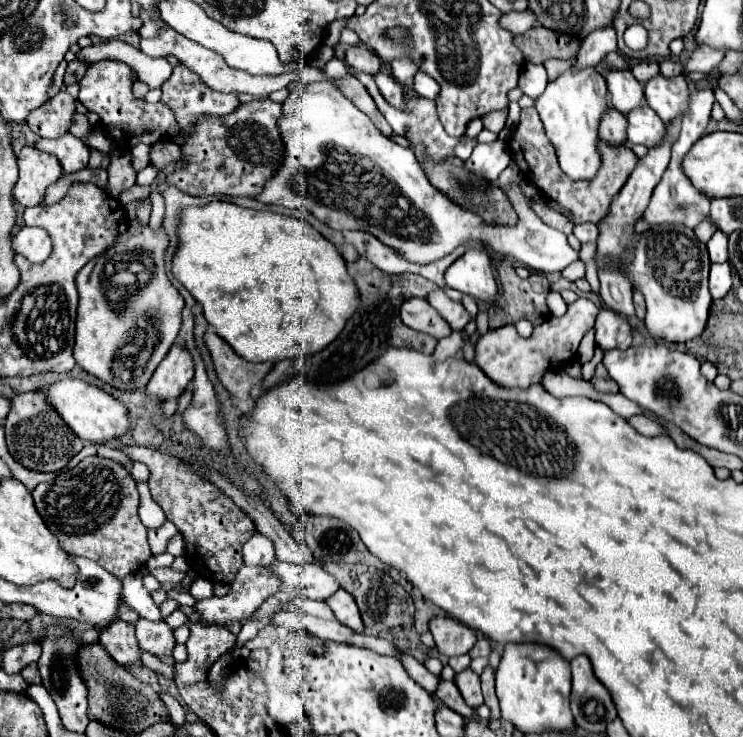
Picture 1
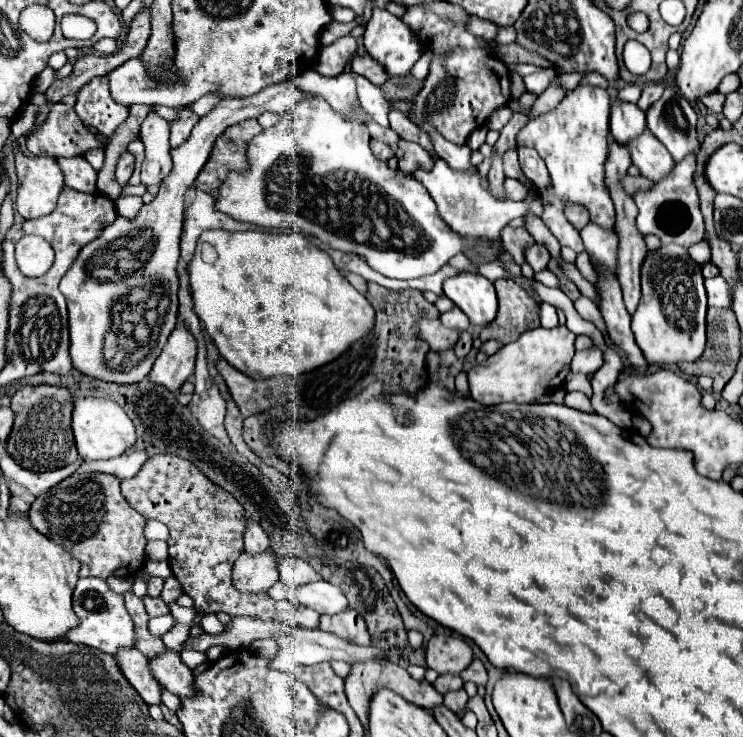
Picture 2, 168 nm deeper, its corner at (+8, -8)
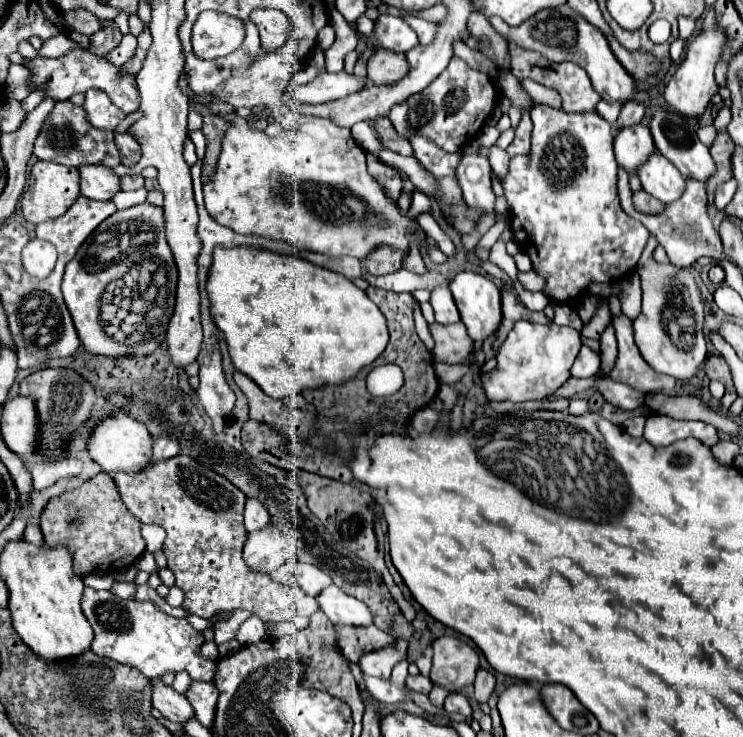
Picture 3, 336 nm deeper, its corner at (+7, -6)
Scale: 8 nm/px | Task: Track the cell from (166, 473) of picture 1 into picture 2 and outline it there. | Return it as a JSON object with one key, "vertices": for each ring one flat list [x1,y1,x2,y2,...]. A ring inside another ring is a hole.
{"vertices":[[156,454,144,462,134,478,122,480,122,494,146,520,154,518,168,526,168,564,184,594,194,600,192,608,196,614,226,612,230,616,254,616,282,624,304,624,304,618,310,616,310,610,298,604,298,600,276,602,266,592,246,594,234,588,232,568,244,548,244,508,230,492,210,482,190,460,174,454]]}

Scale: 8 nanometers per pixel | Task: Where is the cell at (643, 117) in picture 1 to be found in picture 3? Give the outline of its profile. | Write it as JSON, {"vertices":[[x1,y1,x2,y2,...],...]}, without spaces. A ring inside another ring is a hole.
{"vertices":[[653,152,649,160,639,166,637,176,641,178,643,190,647,190,663,204,673,202,673,198,679,198,679,194,683,194,685,190,685,178,659,152]]}

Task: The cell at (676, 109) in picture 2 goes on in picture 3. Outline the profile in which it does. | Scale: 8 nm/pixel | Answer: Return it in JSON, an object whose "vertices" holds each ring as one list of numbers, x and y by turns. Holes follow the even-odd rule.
{"vertices":[[657,108,651,114,649,128,651,128,657,150,665,158,669,158,685,178,695,178,705,182,715,172,711,156,709,156,709,148,697,138,697,120,683,116,673,108]]}

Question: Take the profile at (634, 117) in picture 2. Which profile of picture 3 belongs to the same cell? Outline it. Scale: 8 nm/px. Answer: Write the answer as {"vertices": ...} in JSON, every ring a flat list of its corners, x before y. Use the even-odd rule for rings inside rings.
{"vertices":[[639,122,633,126,623,126,615,132,615,158,627,172,637,172,637,166,643,164,653,152,653,136,645,124]]}

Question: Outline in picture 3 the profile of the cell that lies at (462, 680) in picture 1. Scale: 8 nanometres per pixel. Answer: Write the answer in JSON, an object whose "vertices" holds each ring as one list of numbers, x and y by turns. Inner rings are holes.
{"vertices":[[451,692,445,700,445,712,451,712,451,714,461,714,465,718,471,716,471,706,467,702,467,698,461,694,461,692]]}

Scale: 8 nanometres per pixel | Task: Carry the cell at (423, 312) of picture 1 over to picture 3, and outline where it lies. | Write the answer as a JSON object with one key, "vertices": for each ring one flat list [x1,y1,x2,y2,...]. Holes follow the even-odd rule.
{"vertices":[[433,322,429,328,435,340,435,348,433,348,435,362,461,364,473,352,473,340,467,334,463,322,447,324,447,326]]}

